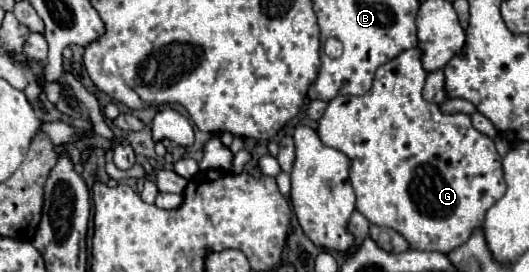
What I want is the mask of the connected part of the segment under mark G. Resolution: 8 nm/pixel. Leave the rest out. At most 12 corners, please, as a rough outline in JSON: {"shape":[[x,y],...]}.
{"shape":[[420,48],[318,120],[356,208],[448,254],[504,196],[462,112],[422,98]]}

